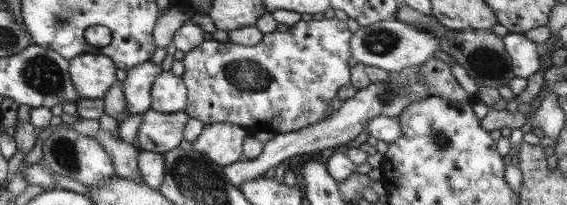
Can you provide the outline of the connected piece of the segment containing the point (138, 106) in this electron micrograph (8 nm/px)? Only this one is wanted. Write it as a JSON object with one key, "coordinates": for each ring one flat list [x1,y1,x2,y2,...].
{"coordinates":[[149,61,127,71,120,88,125,96,125,113,128,116,141,115,150,108,152,82,161,72,161,64,154,65]]}

